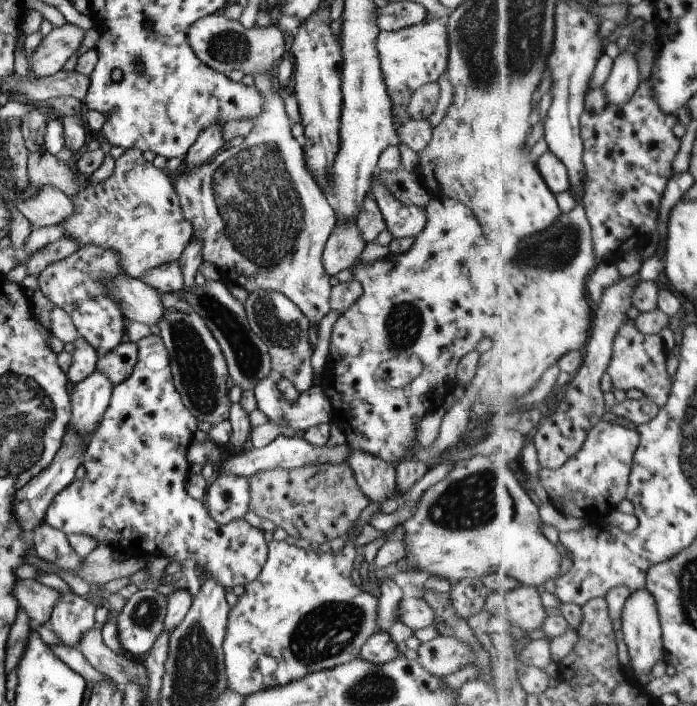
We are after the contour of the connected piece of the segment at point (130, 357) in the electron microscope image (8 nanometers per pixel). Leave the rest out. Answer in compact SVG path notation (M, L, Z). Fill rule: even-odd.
M123 340L111 352L97 359L95 370L102 372L114 386L128 379L136 362L137 345Z

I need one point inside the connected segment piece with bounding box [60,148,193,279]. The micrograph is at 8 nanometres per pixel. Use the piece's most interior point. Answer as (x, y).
(151, 232)

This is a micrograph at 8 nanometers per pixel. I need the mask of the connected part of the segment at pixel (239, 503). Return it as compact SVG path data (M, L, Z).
M215 476L206 492L205 508L218 524L245 519L250 503L250 482L246 477Z

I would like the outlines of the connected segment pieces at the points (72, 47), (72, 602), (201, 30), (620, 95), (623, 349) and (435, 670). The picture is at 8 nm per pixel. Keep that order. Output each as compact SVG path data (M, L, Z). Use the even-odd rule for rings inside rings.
M68 23L61 28L54 27L30 58L31 74L50 77L59 72L66 61L78 51L84 32L85 30Z
M70 591L60 594L47 626L62 640L63 645L75 651L81 637L96 626L94 614L97 606Z
M218 12L196 20L187 31L186 39L194 55L210 69L229 76L234 70L244 75L255 71L276 71L280 60L287 54L283 35L272 24L267 28L244 28L239 21L230 20Z
M624 50L615 60L612 75L603 88L610 103L626 105L638 93L642 82L635 52Z
M630 319L624 324L615 341L613 362L609 369L614 389L642 390L649 400L660 407L666 407L675 384L675 379L671 378L668 369L669 353L665 338L661 334L646 335L637 328L635 320Z
M439 635L419 646L417 662L436 677L447 676L470 666L474 654L471 647L455 637Z

